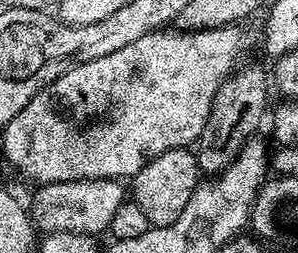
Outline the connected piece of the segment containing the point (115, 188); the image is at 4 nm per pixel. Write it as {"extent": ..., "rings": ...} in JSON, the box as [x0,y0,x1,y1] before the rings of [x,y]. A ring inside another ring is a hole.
{"extent":[29,179,125,237],"rings":[[[78,179],[57,181],[34,188],[35,196],[29,202],[31,222],[40,232],[73,233],[99,237],[110,228],[113,216],[125,201],[125,187],[118,179]]]}

